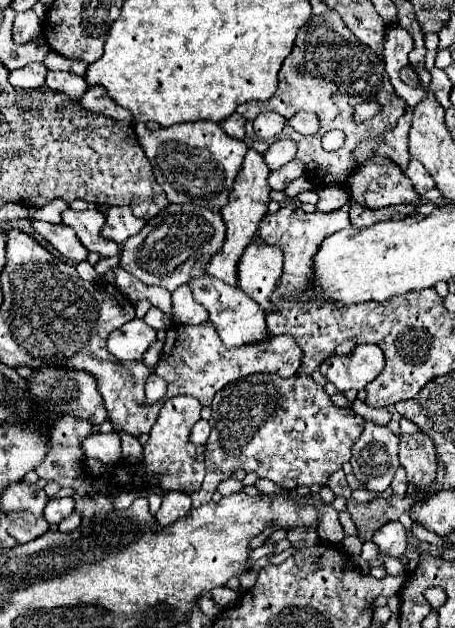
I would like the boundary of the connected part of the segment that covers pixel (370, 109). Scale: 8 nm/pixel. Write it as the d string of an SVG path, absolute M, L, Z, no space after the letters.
M377 101L359 103L359 105L355 107L355 123L363 123L363 121L367 121L367 119L373 119L379 111L381 111L381 103L377 103Z

